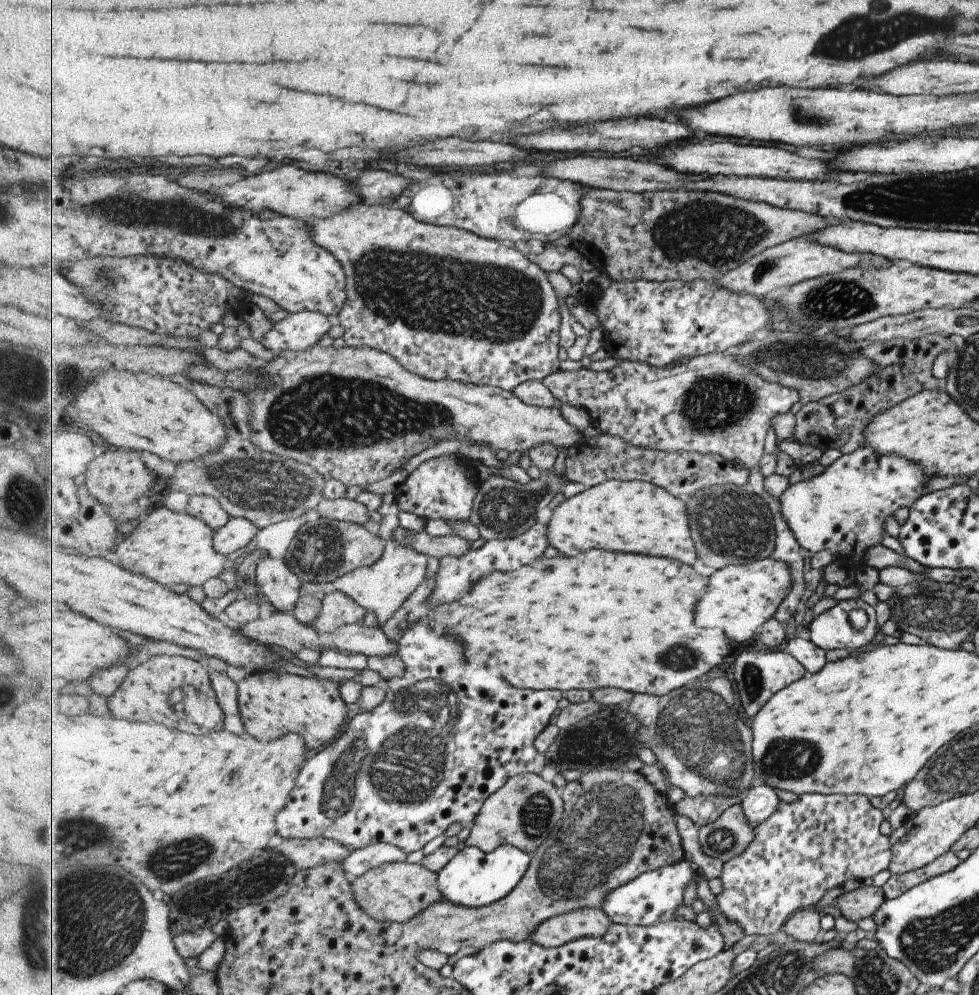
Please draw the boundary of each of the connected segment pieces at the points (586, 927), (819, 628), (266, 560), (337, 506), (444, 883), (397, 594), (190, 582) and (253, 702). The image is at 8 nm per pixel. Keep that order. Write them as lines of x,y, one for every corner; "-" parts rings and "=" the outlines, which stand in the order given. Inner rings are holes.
580,908
546,920
534,934
532,942
546,948
560,947
578,938
602,938
610,932
614,920
601,908
=
858,597
838,601
836,606
826,610
815,619
809,619
810,642
822,650
844,650
855,652
860,646
866,646
874,640
876,626
876,610
-
862,609
868,616
864,628
857,630
849,622
849,614
853,610
=
264,554
257,579
260,590
279,611
292,612
304,595
304,581
290,570
290,565
286,564
284,558
272,558
=
352,498
329,499
322,501
317,509
321,518
330,520
346,521
358,524
368,524
370,522
371,511
368,506
=
511,844
487,853
481,848
466,846
444,870
438,872
438,884
444,900
460,906
480,908
506,898
525,879
534,855
=
397,492
383,495
383,504
380,510
384,514
384,520
382,520
379,535
388,542
382,560
374,566
355,570
346,576
338,578
338,580
322,582
322,588
324,588
326,594
345,592
353,596
364,608
374,612
378,616
380,623
385,625
428,578
426,576
428,574
426,572
428,560
427,555
418,554
415,549
398,544
398,540
394,538
400,524
400,511
402,511
=
166,505
150,507
148,517
140,521
134,532
121,539
116,552
121,565
134,572
148,576
165,587
186,584
190,587
203,587
210,579
224,574
231,567
228,556
216,550
216,532
204,520
190,513
170,510
=
260,669
248,674
244,680
239,682
239,702
244,722
248,726
248,732
258,740
270,742
270,740
296,733
306,738
309,748
322,748
322,746
334,742
340,736
340,732
348,720
348,710
350,710
348,702
342,694
341,686
336,682
318,677
310,678
290,674
285,670

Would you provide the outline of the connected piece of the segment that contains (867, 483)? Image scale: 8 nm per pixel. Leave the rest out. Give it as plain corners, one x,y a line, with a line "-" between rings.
860,447
841,455
819,475
790,486
780,498
782,512
806,550
830,550
838,556
837,561
852,554
862,567
866,552
881,544
886,520
898,508
910,508
926,494
927,480
926,472
908,458
878,456
872,448

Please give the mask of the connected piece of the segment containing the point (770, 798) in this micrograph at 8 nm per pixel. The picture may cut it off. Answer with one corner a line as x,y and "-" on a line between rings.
762,782
752,787
744,796
742,806
752,828
758,828
761,824
768,822
768,819
774,816
774,812
780,810
783,801
778,790
774,789
773,786

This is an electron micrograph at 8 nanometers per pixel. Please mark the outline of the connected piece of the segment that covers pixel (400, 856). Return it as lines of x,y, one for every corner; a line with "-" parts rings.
382,842
356,850
346,862
343,862
343,866
347,872
360,878
366,872
384,864
406,862
408,856
408,852
402,850
400,846

